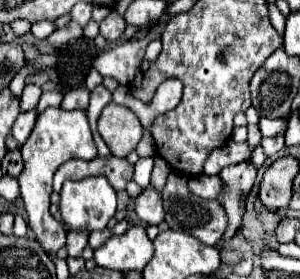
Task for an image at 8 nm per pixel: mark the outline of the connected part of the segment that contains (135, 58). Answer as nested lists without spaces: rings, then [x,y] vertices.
[[[148,38],[124,40],[116,46],[110,46],[110,48],[102,50],[94,58],[92,66],[102,76],[112,76],[122,86],[128,86],[132,82],[132,78],[136,76],[136,70],[140,68],[140,62],[144,60],[146,44],[148,44]]]

